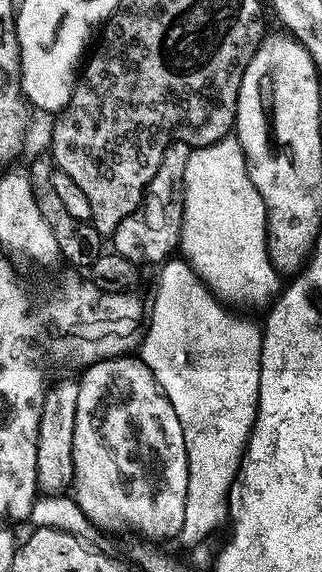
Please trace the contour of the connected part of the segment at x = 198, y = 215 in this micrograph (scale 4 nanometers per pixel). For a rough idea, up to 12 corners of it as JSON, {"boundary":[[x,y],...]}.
{"boundary":[[235,136],[192,150],[138,357],[182,423],[179,544],[229,520],[282,288]]}

